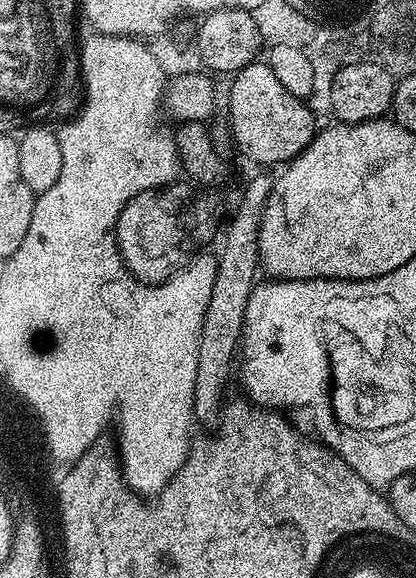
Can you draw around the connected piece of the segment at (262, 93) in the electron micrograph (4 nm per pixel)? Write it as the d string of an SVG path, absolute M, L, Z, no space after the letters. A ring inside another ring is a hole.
M267 62L247 64L231 80L226 116L234 122L233 142L237 153L245 161L252 161L259 166L284 166L308 148L316 137L318 123L307 108L308 104L278 82L274 70Z

